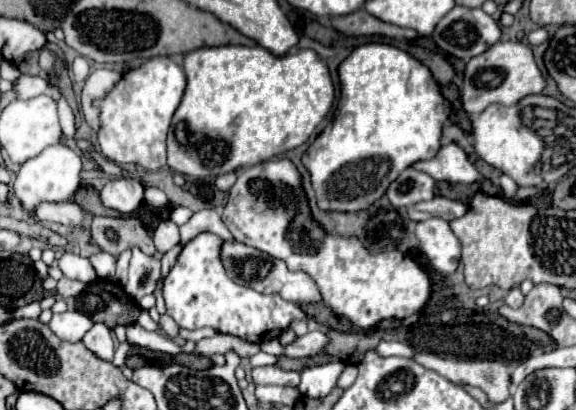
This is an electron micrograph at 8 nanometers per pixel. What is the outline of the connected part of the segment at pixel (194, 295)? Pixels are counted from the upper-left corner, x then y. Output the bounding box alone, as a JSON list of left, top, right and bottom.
[163,233,307,343]

